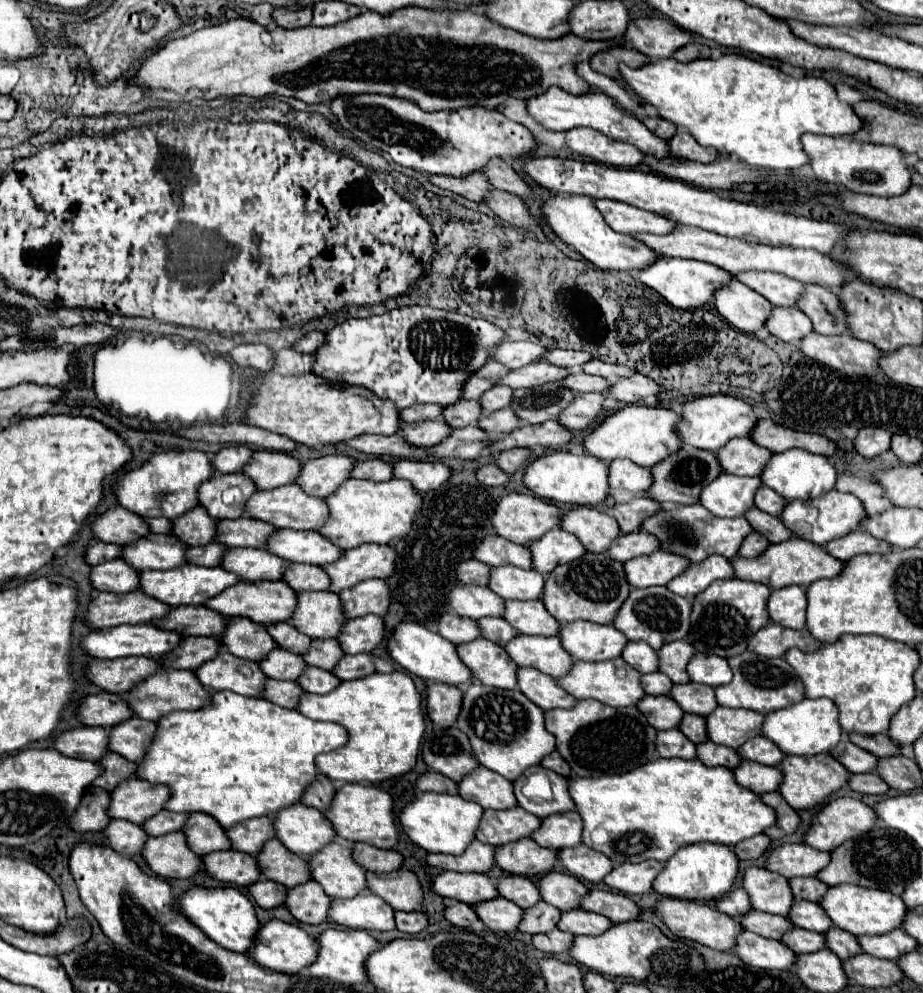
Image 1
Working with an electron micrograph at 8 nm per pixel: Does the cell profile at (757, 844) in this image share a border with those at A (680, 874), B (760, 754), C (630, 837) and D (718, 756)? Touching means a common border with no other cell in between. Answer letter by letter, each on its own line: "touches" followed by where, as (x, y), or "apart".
A: touches (735, 853)
B: apart
C: touches (746, 839)
D: apart

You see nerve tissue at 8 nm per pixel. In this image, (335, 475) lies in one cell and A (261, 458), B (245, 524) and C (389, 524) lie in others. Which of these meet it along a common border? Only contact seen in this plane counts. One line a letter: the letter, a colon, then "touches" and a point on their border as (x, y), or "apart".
A: touches (299, 473)
B: apart
C: touches (337, 488)

